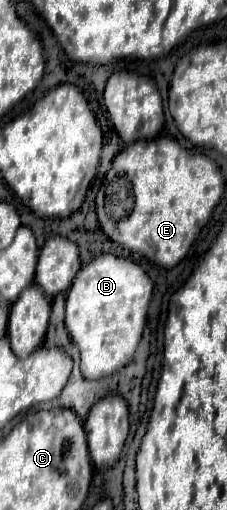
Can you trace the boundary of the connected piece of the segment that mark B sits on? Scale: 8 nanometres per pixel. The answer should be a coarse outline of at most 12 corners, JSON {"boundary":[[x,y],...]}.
{"boundary":[[112,254],[66,294],[86,380],[132,364],[152,280]]}

